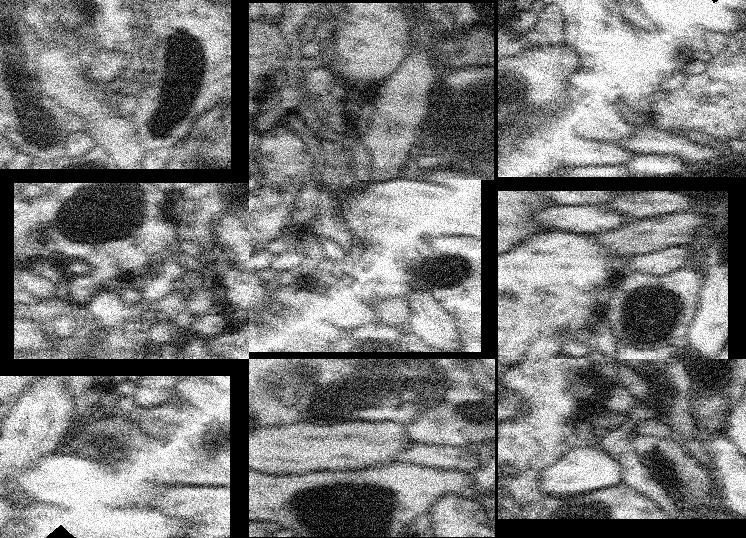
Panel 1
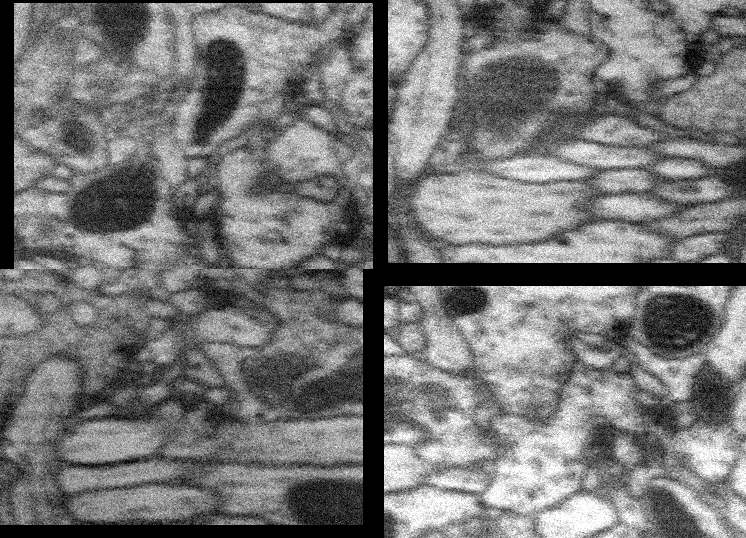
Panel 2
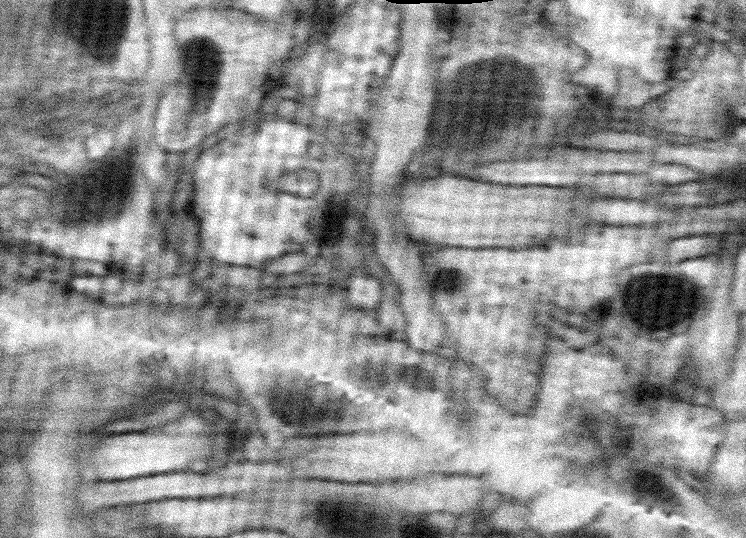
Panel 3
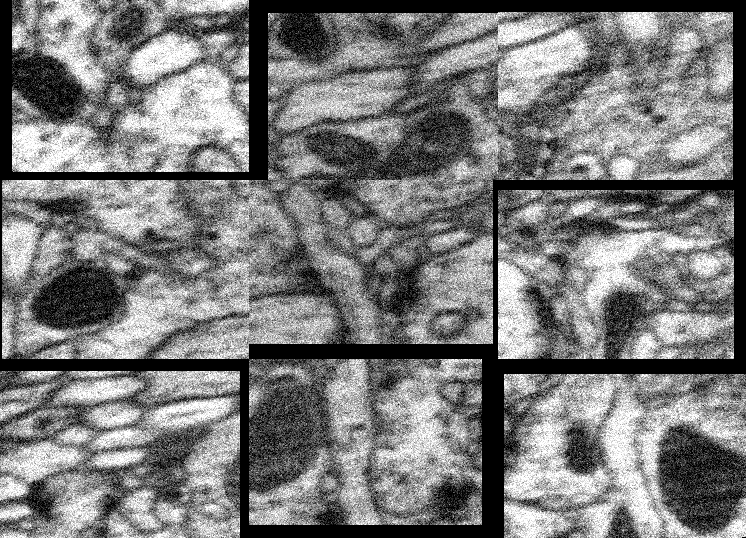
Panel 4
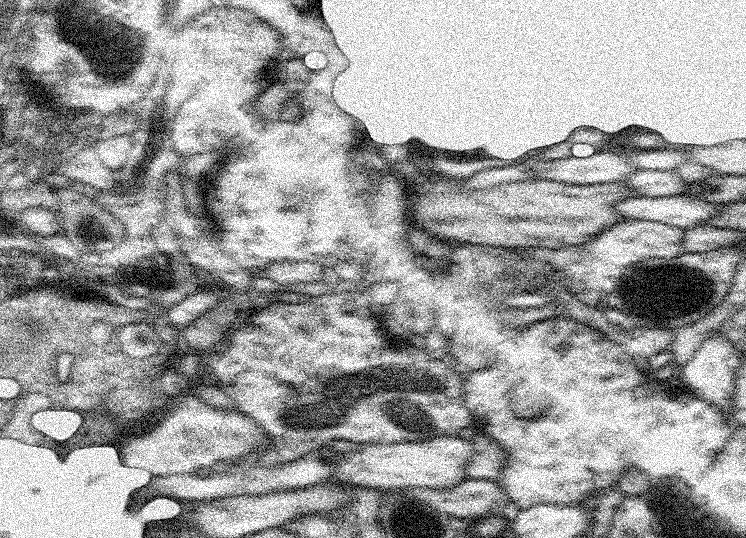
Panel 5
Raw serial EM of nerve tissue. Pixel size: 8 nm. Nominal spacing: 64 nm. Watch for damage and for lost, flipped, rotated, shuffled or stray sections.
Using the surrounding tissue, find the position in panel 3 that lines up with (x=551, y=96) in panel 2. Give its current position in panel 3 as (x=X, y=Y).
(x=528, y=101)

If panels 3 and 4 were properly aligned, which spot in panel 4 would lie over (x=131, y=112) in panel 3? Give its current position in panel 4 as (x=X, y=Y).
(x=640, y=389)

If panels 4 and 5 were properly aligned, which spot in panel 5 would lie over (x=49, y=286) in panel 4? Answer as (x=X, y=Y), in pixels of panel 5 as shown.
(x=688, y=312)

